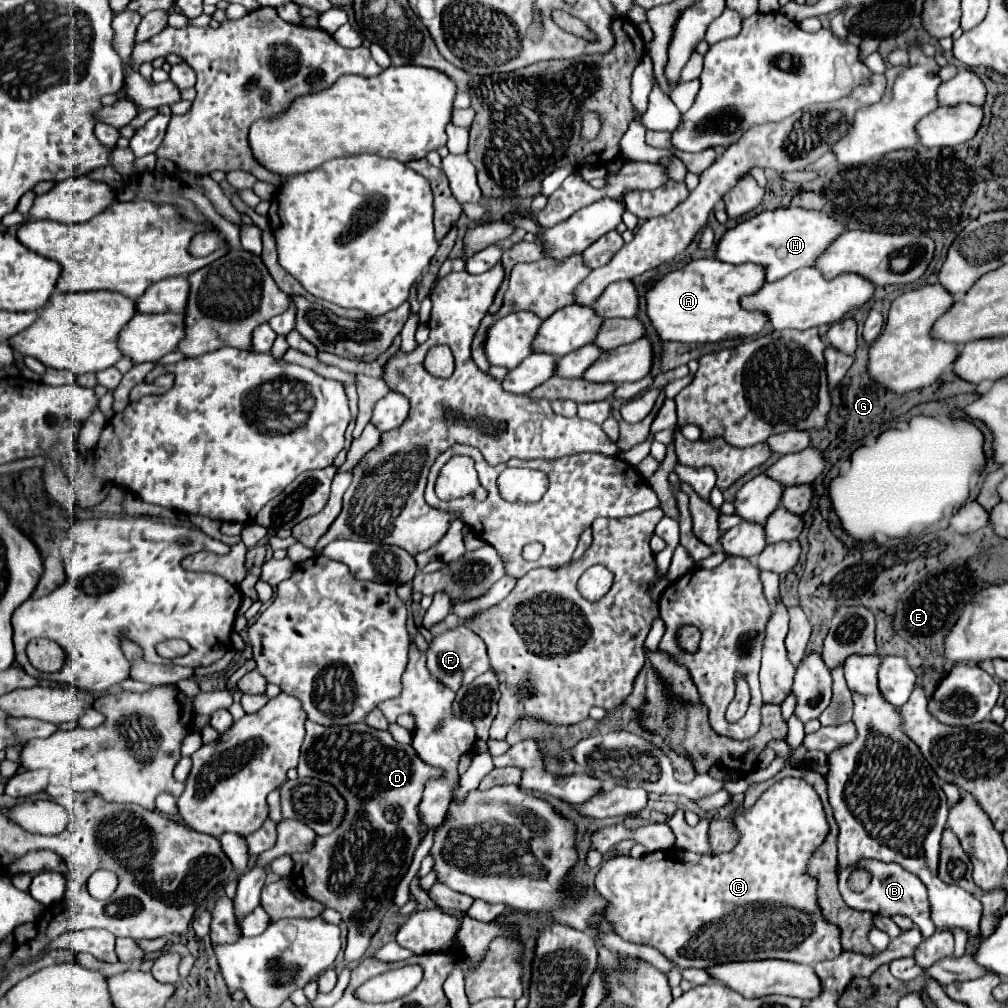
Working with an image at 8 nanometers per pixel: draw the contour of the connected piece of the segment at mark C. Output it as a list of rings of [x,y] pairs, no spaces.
[[[782,779],[766,789],[760,799],[734,817],[738,843],[730,853],[698,855],[680,849],[648,853],[640,859],[616,854],[602,864],[595,887],[608,900],[606,923],[616,935],[630,943],[642,943],[662,951],[680,969],[710,969],[730,961],[788,959],[816,965],[838,957],[844,949],[840,929],[828,923],[818,905],[818,881],[808,873],[812,853],[830,833],[822,801],[804,779]]]

